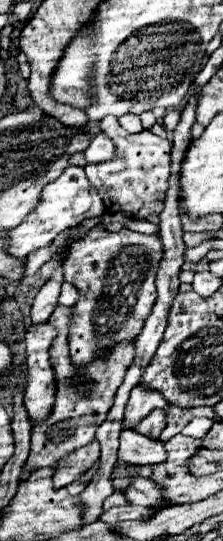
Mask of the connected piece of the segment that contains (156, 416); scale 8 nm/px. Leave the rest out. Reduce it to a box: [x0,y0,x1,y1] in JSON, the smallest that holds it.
[134,410,166,440]

